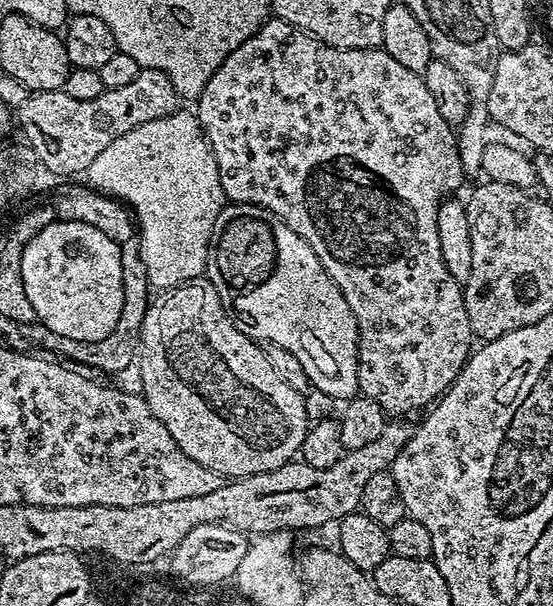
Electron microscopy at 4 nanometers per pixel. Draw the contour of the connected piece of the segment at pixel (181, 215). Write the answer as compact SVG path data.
M146 123L140 127L135 127L132 131L127 131L125 137L117 137L117 141L113 141L113 145L109 145L109 149L97 153L97 160L87 167L85 178L87 178L86 182L94 187L96 191L101 191L105 195L110 195L122 201L133 212L138 228L139 225L141 227L141 233L139 233L140 247L152 288L167 291L172 287L196 280L206 272L209 235L212 233L213 222L217 219L220 209L225 206L225 196L223 187L220 185L215 154L211 152L211 147L207 144L207 138L204 135L183 135L183 131L149 131L149 125Z

